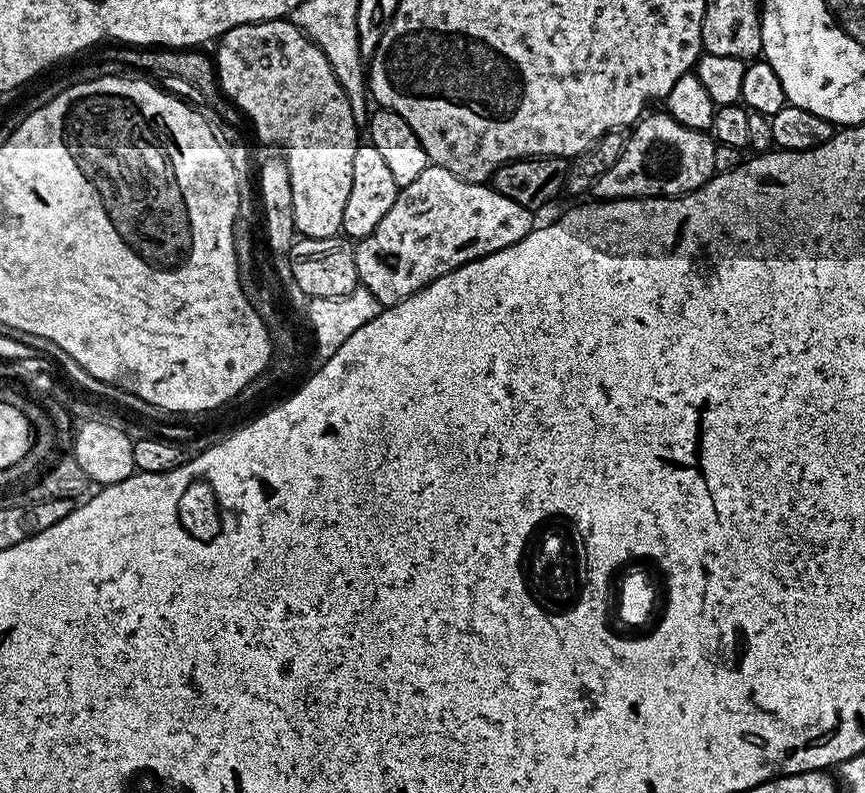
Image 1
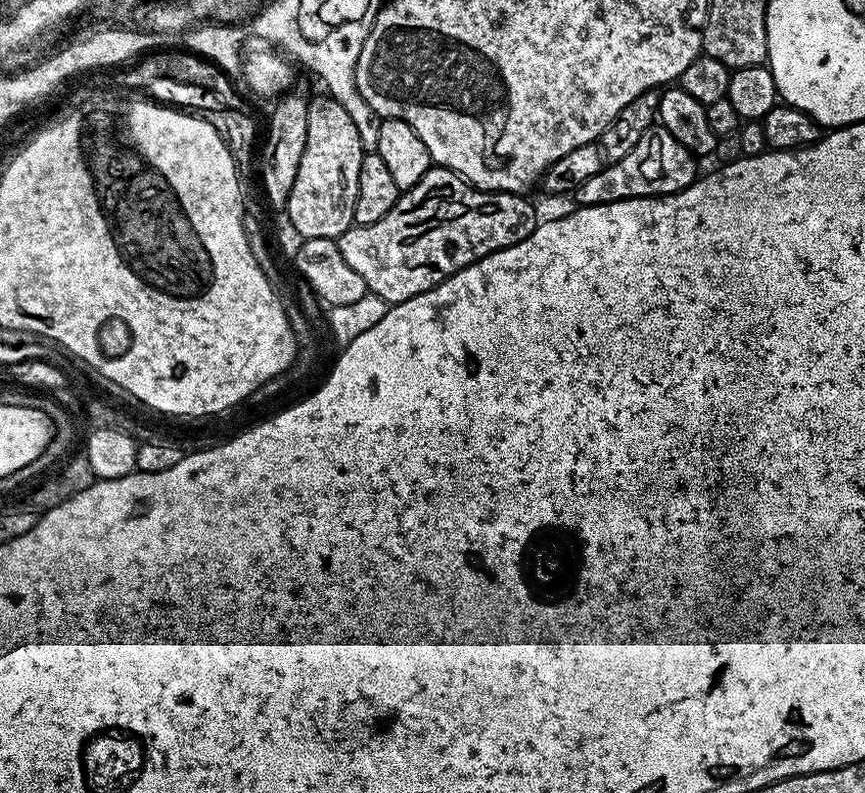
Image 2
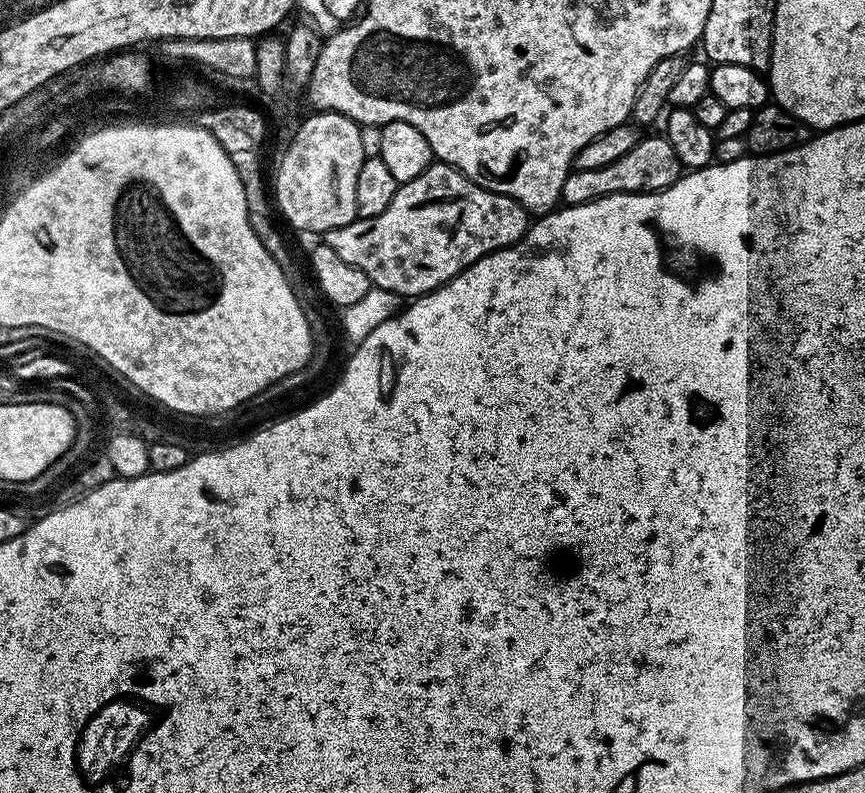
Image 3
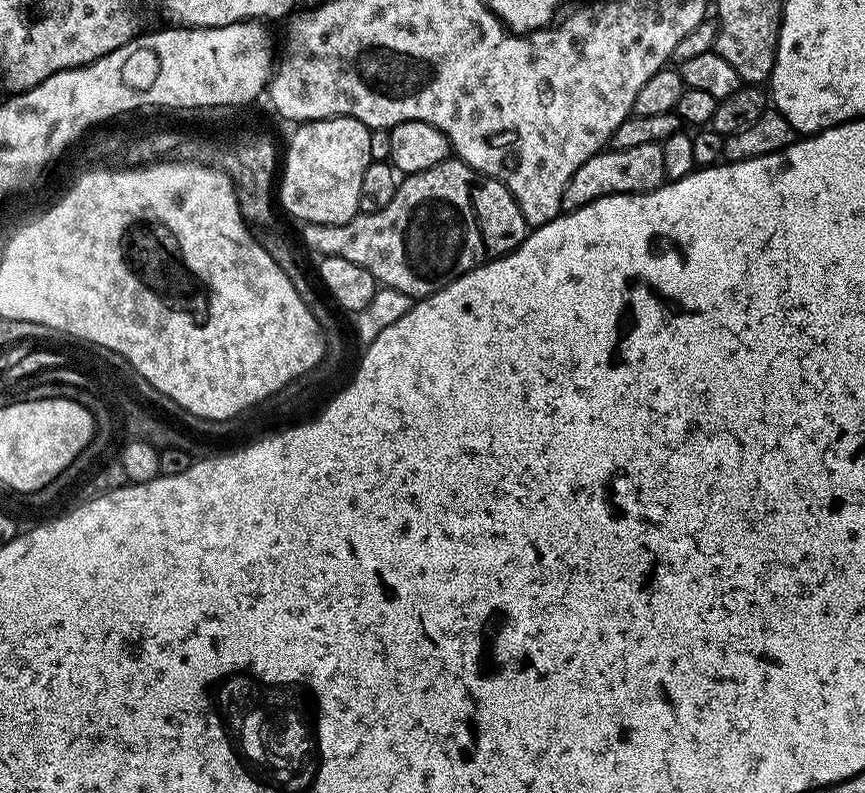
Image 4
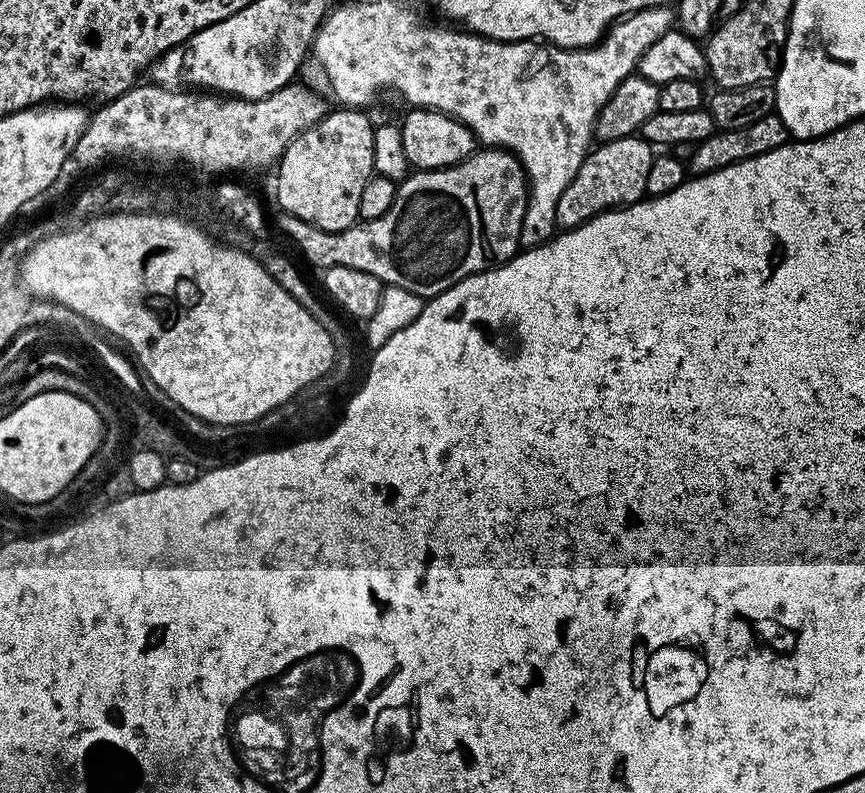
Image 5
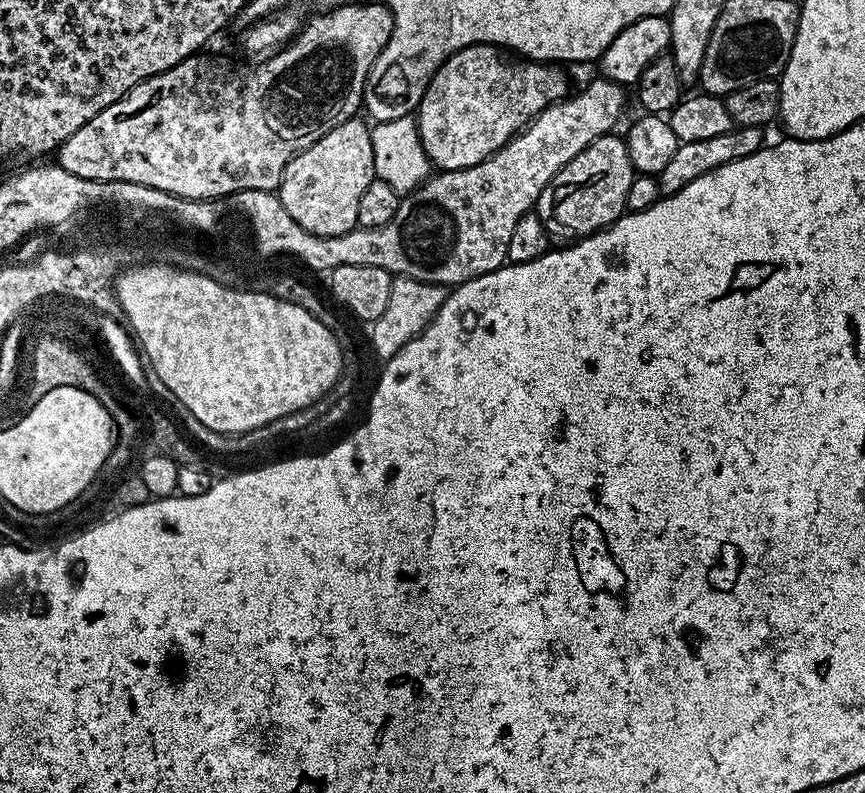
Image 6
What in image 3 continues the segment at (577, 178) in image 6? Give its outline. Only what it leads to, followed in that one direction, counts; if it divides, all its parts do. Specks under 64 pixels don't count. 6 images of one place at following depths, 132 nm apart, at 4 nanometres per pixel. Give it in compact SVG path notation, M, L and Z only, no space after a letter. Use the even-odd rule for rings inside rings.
M645 135L630 150L630 154L622 154L618 162L610 162L610 166L602 166L602 170L573 170L568 173L566 182L562 182L561 201L565 205L585 204L603 196L613 196L619 192L660 192L669 188L682 175L682 165L678 162L678 154L674 154L674 146L665 140L663 135Z

